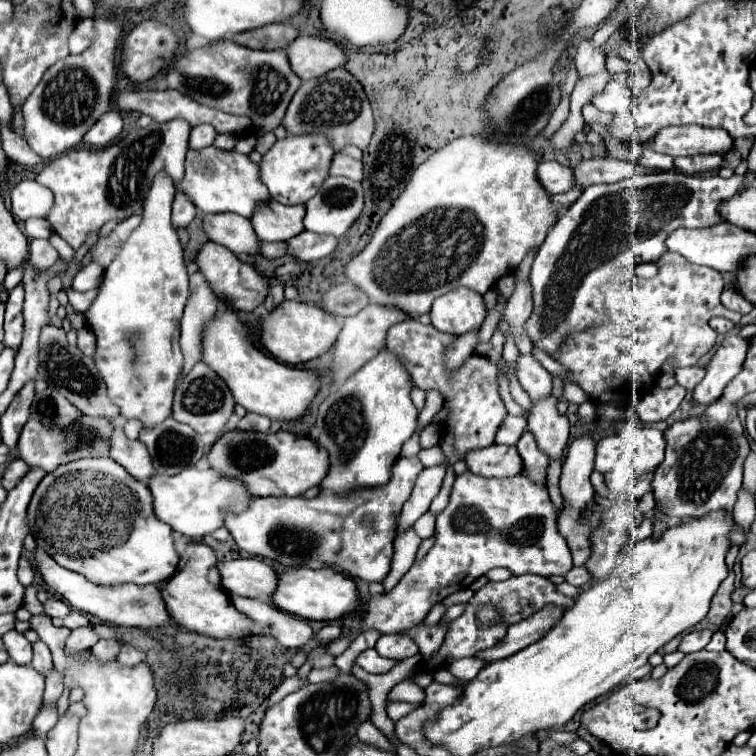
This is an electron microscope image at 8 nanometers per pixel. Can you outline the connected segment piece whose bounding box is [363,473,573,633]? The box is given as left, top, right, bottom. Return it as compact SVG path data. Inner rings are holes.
M471 473L459 475L453 483L451 501L447 509L437 515L435 545L429 549L429 553L421 561L413 563L413 567L403 575L403 579L391 593L379 595L377 599L373 597L365 605L365 615L363 615L365 629L375 627L381 633L399 633L407 629L409 625L423 621L429 609L437 601L443 601L447 595L459 589L467 589L475 579L479 579L481 575L485 575L487 571L495 567L505 567L513 575L525 575L525 573L543 575L543 577L565 575L573 567L573 561L571 561L571 551L567 547L567 541L557 531L555 513L557 509L549 499L547 487L533 483L523 475L515 475L509 479L487 479L487 477L479 477Z

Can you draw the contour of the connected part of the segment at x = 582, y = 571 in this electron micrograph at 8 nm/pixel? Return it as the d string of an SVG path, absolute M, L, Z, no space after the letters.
M573 567L573 569L565 575L565 581L571 583L571 585L575 585L575 587L581 587L583 583L589 581L589 573L587 573L585 567Z

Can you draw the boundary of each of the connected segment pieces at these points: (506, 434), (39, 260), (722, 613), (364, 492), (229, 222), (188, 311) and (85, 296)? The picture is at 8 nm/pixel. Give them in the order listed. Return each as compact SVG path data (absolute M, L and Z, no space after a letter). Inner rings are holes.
M509 415L503 421L503 425L499 427L495 443L499 443L499 445L515 445L519 441L519 437L525 433L525 427L527 427L527 419L525 417Z
M33 239L29 243L29 265L33 269L47 269L59 259L59 253L53 249L53 245L45 239Z
M735 545L729 547L727 551L727 567L729 567L729 577L723 581L723 585L717 589L715 597L711 599L711 609L707 613L707 621L699 623L697 629L709 629L709 631L719 631L727 619L727 615L731 613L733 601L731 601L731 593L735 589L735 573L733 573L733 563L737 559L735 553Z
M397 457L391 481L381 487L361 487L349 493L321 489L317 497L257 497L251 507L239 515L227 513L225 527L237 547L245 553L267 557L287 569L299 569L309 559L331 565L355 579L383 581L391 571L393 539L397 517L409 499L415 479L423 469L417 457Z
M221 213L219 217L203 217L205 231L213 243L227 247L233 253L247 253L251 257L261 255L261 241L255 235L247 217L235 217L233 213Z
M201 271L193 273L191 275L191 295L189 295L189 301L185 305L183 319L181 319L181 351L183 351L183 357L185 357L183 373L187 373L187 369L191 369L191 365L195 365L195 363L201 361L201 333L203 333L203 323L215 315L217 307L219 307L219 299L213 293L213 289L209 287L207 279L203 277L203 273Z
M73 287L67 291L67 295L69 295L69 303L71 303L71 307L75 309L75 311L79 311L79 313L85 313L87 309L89 309L89 305L93 303L93 299L95 299L95 295L97 295L97 291L93 289L93 291L85 291L85 293L79 293L79 291L75 291Z

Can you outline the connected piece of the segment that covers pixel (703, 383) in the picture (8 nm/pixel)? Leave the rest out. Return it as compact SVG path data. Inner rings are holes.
M727 335L719 345L719 349L715 351L707 375L693 389L693 405L709 405L715 399L719 399L731 377L739 373L745 353L747 353L747 339Z

